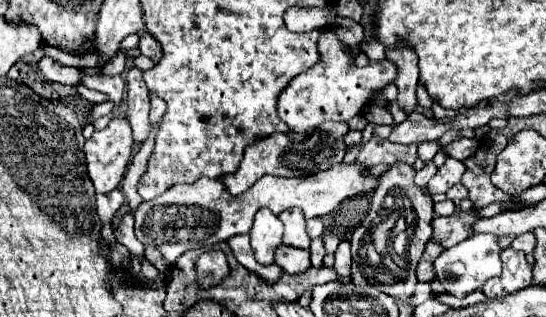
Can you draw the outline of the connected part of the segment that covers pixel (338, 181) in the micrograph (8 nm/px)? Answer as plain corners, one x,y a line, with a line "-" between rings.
335,164
331,170
303,178
263,176
241,196
231,196
221,180
211,178
199,178
195,184
175,184
165,194
135,208
135,236
143,246
155,246
169,262
175,262
175,258
187,250
225,242
235,234
247,234
253,226
255,212
263,206
273,214
299,208
305,218
325,216
345,198
375,188
375,178
365,178
363,174
365,168
359,164

